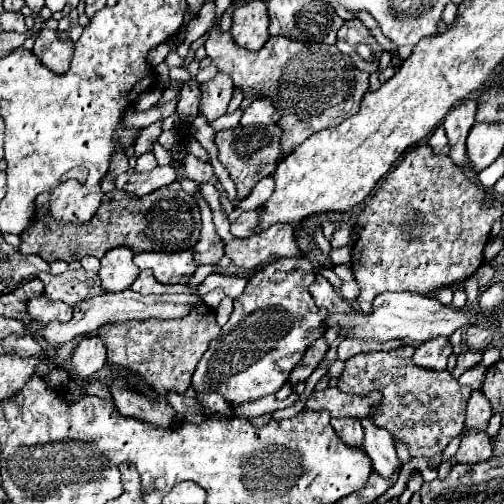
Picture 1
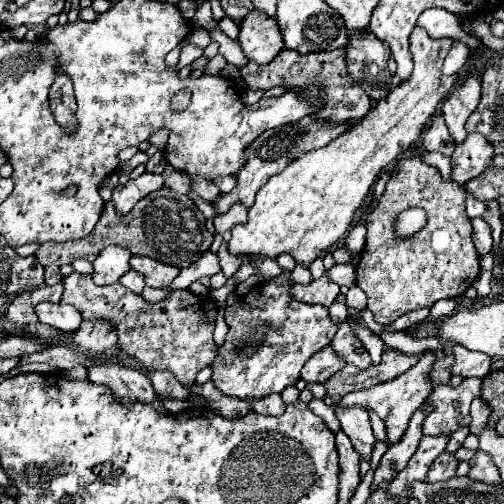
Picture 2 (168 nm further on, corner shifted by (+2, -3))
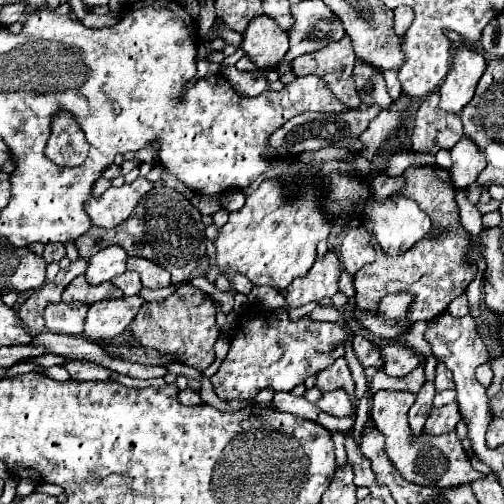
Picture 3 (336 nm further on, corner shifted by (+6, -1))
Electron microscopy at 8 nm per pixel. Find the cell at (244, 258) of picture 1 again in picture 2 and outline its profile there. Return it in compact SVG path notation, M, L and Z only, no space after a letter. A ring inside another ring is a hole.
M224 241L218 250L218 258L220 258L220 266L222 266L222 272L226 274L226 278L230 278L240 266L240 258L236 258L228 252L227 243Z

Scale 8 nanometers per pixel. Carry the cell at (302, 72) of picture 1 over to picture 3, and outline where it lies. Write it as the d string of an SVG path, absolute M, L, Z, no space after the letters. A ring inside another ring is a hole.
M344 36L342 40L332 42L318 52L298 56L296 60L292 60L292 70L296 76L320 76L322 80L326 80L328 88L340 102L344 102L348 108L358 108L360 98L352 80L354 62L356 56L350 46L350 38Z

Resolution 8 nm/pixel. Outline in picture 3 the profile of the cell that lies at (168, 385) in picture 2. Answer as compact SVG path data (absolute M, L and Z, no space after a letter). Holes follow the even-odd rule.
M40 334L34 336L32 340L34 346L50 346L52 354L58 356L66 356L70 360L88 360L94 362L98 366L104 366L112 372L130 376L130 378L156 378L156 376L164 376L168 370L164 366L146 366L146 364L136 364L136 362L128 362L124 358L112 356L108 354L100 344L94 344L82 336L62 336L62 334Z

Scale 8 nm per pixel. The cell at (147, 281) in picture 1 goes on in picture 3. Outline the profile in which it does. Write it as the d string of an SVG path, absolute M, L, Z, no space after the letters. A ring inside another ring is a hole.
M124 272L124 274L120 274L120 276L112 278L112 284L118 286L118 288L124 292L124 296L134 296L134 294L138 294L140 288L142 288L140 278L138 278L136 272Z

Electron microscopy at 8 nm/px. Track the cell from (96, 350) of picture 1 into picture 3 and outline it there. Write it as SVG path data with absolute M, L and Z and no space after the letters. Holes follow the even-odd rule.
M128 296L128 298L118 298L118 300L104 300L104 302L94 302L88 310L84 334L92 342L104 344L118 334L126 330L126 326L134 320L142 306L142 298Z

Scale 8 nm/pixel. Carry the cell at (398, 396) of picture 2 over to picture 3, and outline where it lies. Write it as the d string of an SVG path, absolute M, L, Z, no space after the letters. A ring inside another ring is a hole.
M380 390L374 394L374 408L372 420L376 428L386 436L386 454L394 468L406 478L408 482L432 488L456 488L462 484L472 484L474 480L484 478L482 472L476 472L470 466L470 458L458 440L456 432L446 432L440 436L420 434L412 440L412 430L408 426L408 410L414 404L416 394L410 392L396 392L396 390Z

